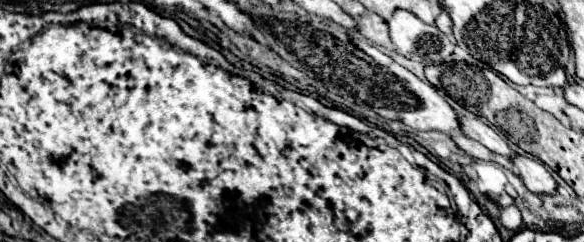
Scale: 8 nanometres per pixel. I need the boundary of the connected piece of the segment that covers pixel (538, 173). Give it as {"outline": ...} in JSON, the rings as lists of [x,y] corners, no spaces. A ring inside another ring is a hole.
{"outline":[[[515,155],[513,167],[529,191],[557,195],[557,181],[549,167],[545,167],[541,161],[527,155]]]}

